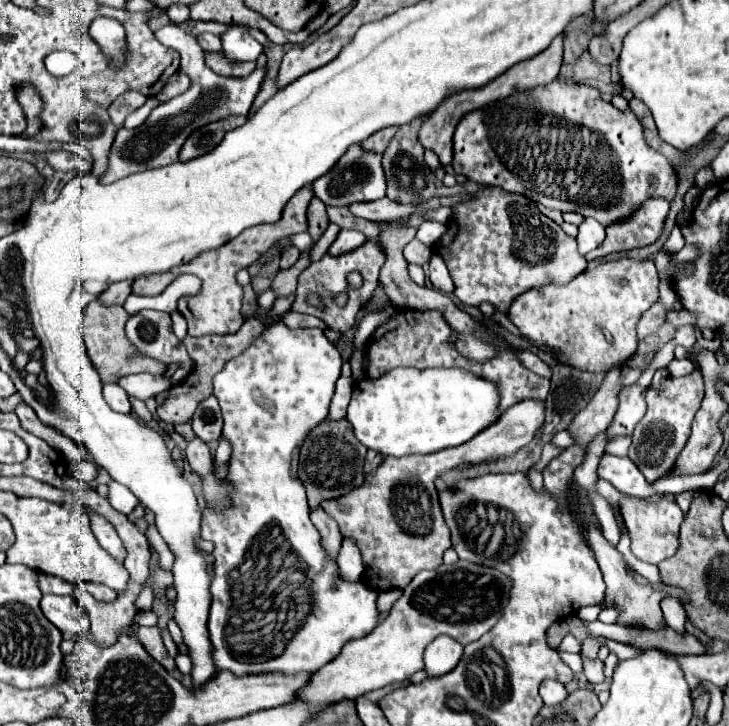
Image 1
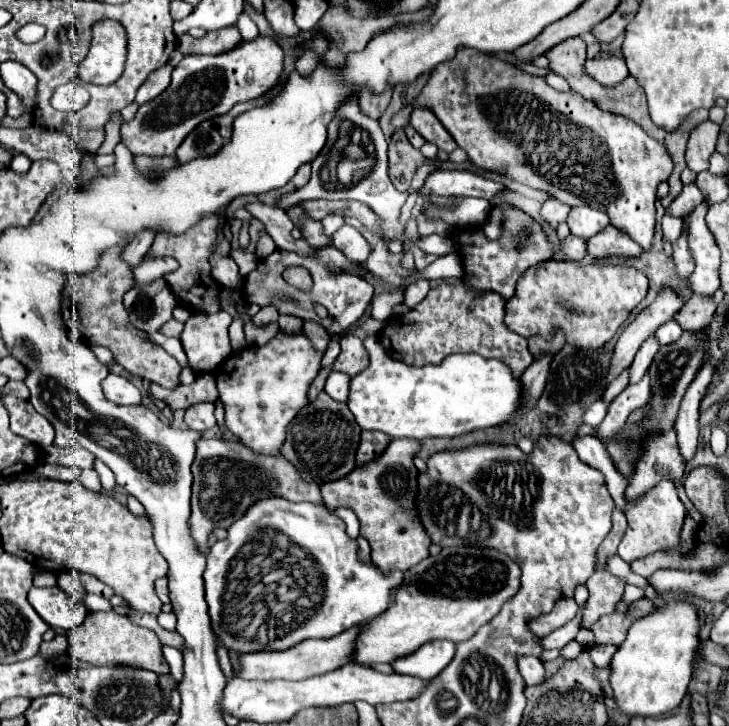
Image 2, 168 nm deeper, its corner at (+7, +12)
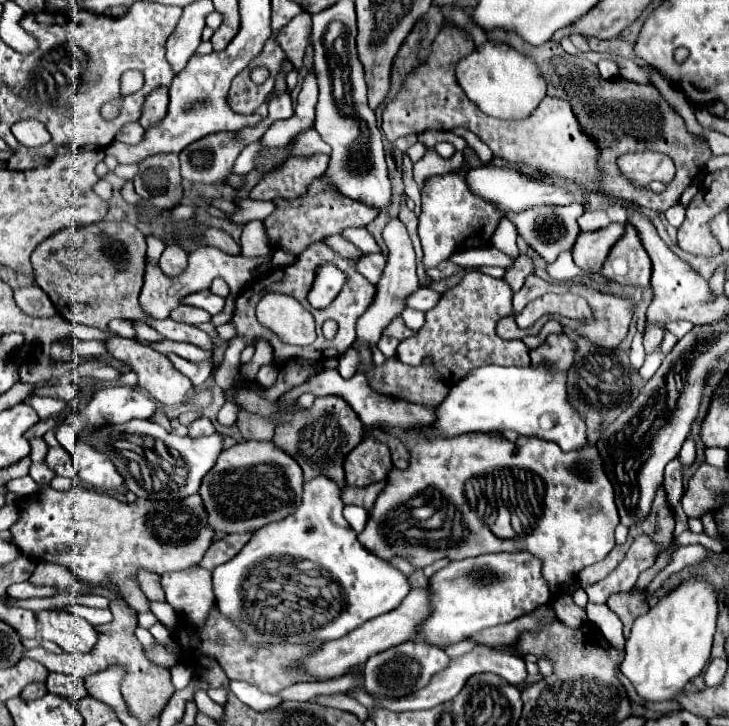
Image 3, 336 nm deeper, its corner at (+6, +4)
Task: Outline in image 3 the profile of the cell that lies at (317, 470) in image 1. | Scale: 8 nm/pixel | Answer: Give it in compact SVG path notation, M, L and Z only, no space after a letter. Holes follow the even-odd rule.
M325 396L325 398L315 398L313 406L307 410L287 408L281 414L281 420L275 428L273 442L299 462L305 480L325 474L337 480L341 486L345 486L345 472L341 464L345 456L363 440L363 436L365 436L365 426L355 414L355 410L339 396Z

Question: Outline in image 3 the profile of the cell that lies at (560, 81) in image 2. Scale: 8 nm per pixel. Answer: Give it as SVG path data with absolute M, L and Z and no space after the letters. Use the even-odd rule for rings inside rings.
M487 40L485 44L475 46L471 54L455 64L455 76L467 98L475 102L481 112L499 120L525 120L547 96L547 84L537 62L503 42Z

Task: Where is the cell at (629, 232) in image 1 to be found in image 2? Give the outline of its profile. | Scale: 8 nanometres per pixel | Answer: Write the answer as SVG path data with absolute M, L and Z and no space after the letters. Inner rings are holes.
M608 226L592 240L588 240L588 254L592 258L606 258L606 256L640 256L642 246L634 242L626 232Z

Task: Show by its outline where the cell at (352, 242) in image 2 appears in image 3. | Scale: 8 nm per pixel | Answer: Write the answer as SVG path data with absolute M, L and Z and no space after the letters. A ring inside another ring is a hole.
M365 254L361 256L357 262L357 270L371 282L371 284L377 284L383 270L385 270L385 264L387 264L387 256L385 254Z

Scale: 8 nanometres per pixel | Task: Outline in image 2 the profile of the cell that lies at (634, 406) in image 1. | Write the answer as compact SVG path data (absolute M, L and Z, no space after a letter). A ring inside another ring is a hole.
M648 338L642 348L638 350L632 366L630 366L630 384L636 384L642 380L642 376L646 374L646 370L650 368L652 360L654 360L654 354L658 350L658 340L656 338Z

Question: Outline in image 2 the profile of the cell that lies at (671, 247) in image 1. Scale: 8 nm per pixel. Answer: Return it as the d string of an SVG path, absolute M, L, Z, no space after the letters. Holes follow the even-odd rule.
M688 184L688 186L684 186L682 194L666 208L666 214L668 214L668 216L676 216L676 218L684 218L684 216L690 214L700 202L704 202L702 192L698 190L696 184Z

